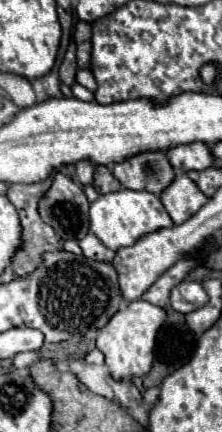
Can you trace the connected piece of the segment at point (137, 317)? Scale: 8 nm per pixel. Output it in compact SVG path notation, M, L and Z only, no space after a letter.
M143 299L131 301L111 317L111 321L99 331L95 345L105 355L105 365L109 367L113 379L125 381L131 377L145 377L149 373L153 363L155 337L163 321L165 321L165 311Z

